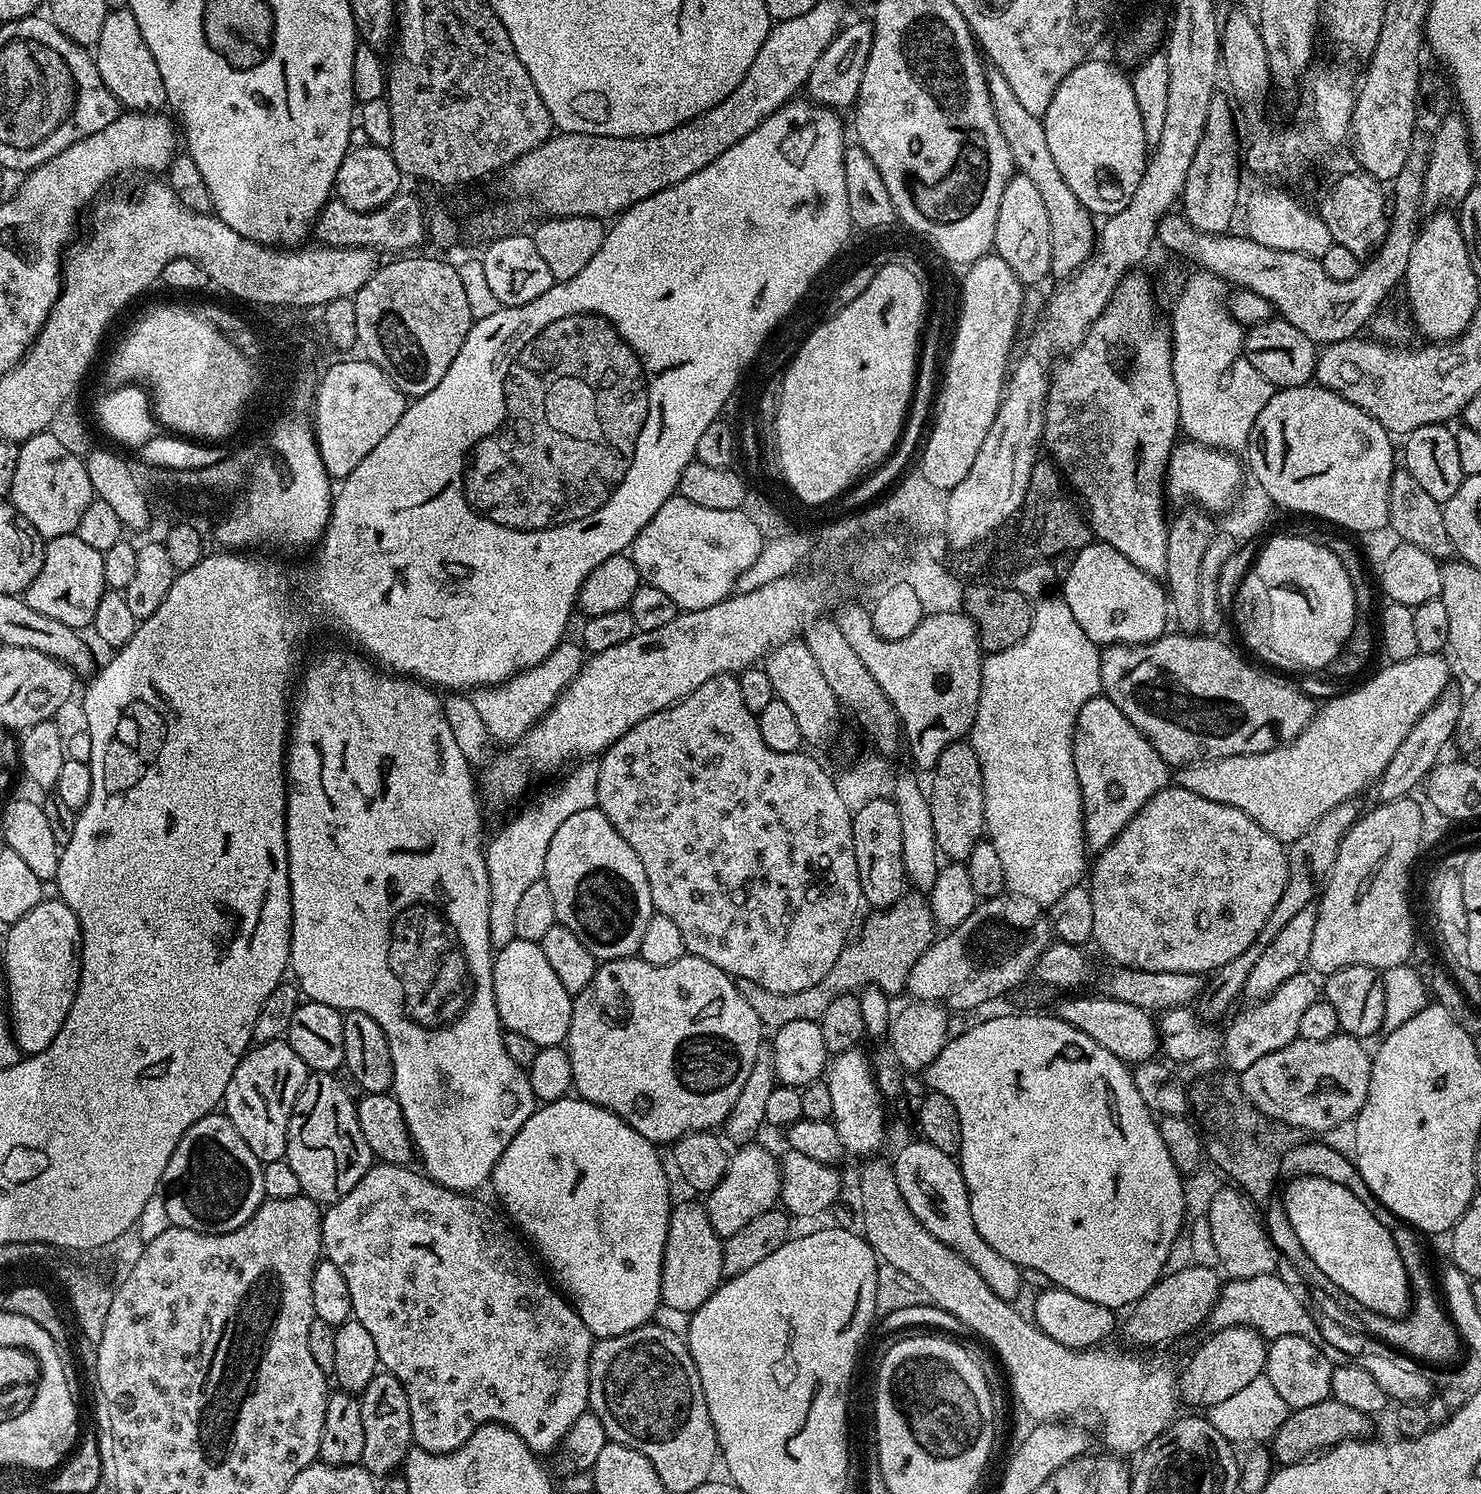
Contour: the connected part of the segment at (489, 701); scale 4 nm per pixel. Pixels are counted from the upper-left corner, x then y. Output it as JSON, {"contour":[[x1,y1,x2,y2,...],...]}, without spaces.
{"contour":[[565,638,561,640,555,650,545,658,541,664,533,668,527,668,525,672,519,672,518,675,506,680,502,684,497,684,491,688,478,688,471,693,472,708,476,711,478,719,484,723,484,728,496,740,501,740,501,745,512,746,516,741,521,740,530,729,537,724,543,716,554,706,554,702,570,686,570,682,578,674,578,670,584,665,586,653,579,643]]}

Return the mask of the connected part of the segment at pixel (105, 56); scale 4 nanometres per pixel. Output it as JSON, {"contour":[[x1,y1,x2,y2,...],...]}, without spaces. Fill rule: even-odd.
{"contour":[[127,7,111,9,106,22,102,22,102,34,98,34,98,42,94,46,94,59,102,82,106,82,110,94,114,94,116,101,127,111,160,112,167,105,162,74,158,74,158,62,154,62,154,54,150,54,150,46,146,46,146,38,142,38,142,30,138,30,138,22]]}

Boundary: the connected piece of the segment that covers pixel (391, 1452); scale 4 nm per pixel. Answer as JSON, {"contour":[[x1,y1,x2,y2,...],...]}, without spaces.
{"contour":[[380,1370,364,1387,363,1392,359,1393,358,1399,366,1437,360,1464,371,1476,387,1478,403,1465,409,1448,414,1444,410,1426,410,1402,406,1398,406,1390,402,1382,394,1378,394,1374]]}

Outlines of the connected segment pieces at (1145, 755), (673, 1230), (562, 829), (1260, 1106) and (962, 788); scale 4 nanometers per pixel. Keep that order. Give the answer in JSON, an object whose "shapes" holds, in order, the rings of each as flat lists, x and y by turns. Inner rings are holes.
{"shapes":[[[1103,694,1090,698,1090,702,1086,702,1082,710,1078,710,1076,729,1072,735,1072,753,1074,770,1078,774,1078,786,1082,794,1084,842,1089,853,1099,854,1114,842,1114,838,1118,838,1118,834,1131,822,1134,814,1138,814,1138,810,1146,806,1151,796,1169,787,1170,765,1137,730,1134,722,1130,722,1130,718,1126,718,1126,714,1122,714,1122,710,1118,710,1118,706,1114,706,1114,702,1110,702,1110,698]],[[684,1200,668,1214,668,1233,664,1251,664,1273,660,1279,660,1298,663,1307,691,1314,714,1294,725,1279,722,1238,710,1226,707,1207]],[[599,808,578,810,578,814,570,814,570,818,566,818,566,822,554,830,554,838,550,838,550,850,546,850,542,879,550,888,556,923,566,926,570,934,575,934,578,942,582,942,582,946,586,946,586,950,590,950,597,961,622,960,639,953,642,933,654,911,650,882,646,882,646,870,642,870,642,862,638,862,638,854,630,850,626,838,622,838,622,834,610,826,610,818,606,818]],[[1337,1034,1321,1040,1291,1040,1286,1046,1282,1046,1282,1050,1265,1054,1258,1058,1258,1062,1254,1062,1254,1066,1246,1066,1246,1070,1239,1073,1241,1092,1265,1116,1288,1123,1290,1127,1303,1128,1308,1134,1324,1134,1320,1132,1332,1132,1343,1124,1351,1125,1366,1102,1372,1073,1372,1056,1360,1044,1363,1043,1357,1037,1347,1034]],[[959,740,938,758,935,768,931,769,932,792,927,793,930,818,934,818,934,838,941,857,952,862,967,861,970,850,979,844,985,835,984,827,984,787,982,786,982,766,978,754,971,743]]]}

